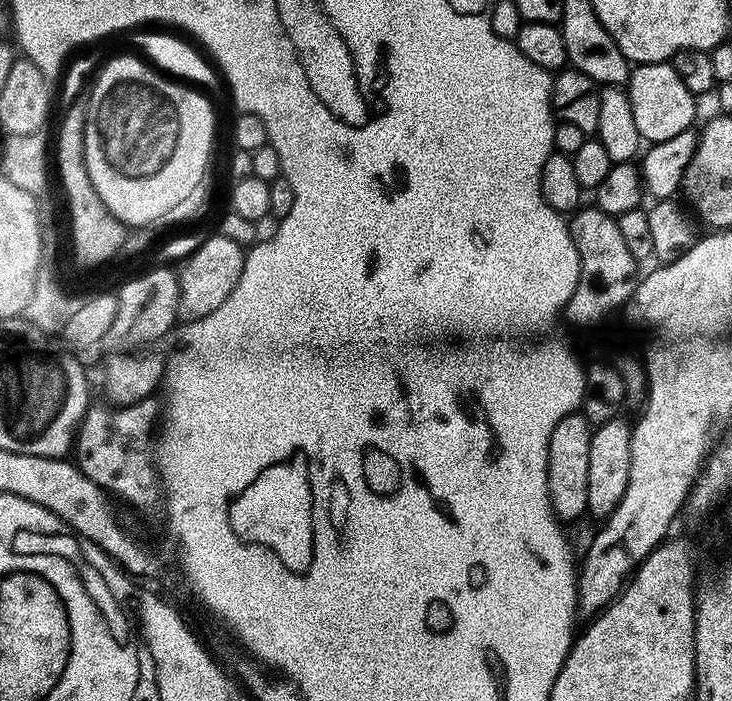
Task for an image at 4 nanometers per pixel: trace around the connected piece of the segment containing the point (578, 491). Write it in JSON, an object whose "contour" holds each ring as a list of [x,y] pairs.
{"contour":[[[577,410],[564,418],[554,428],[554,434],[550,434],[547,470],[548,493],[551,496],[552,511],[563,523],[576,520],[582,514],[587,513],[590,442],[592,441],[593,428],[592,423],[584,417],[583,411]]]}

